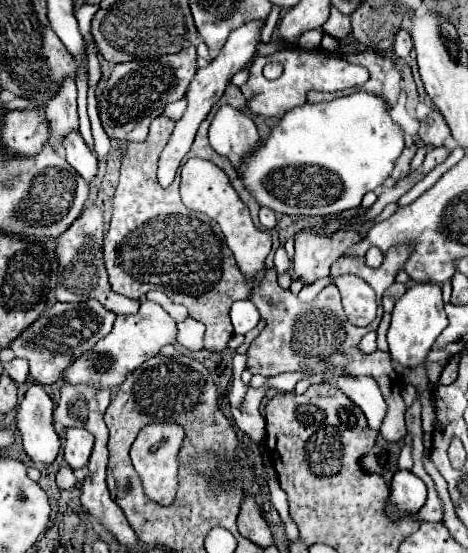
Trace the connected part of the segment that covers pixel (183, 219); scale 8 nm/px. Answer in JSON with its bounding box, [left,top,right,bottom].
[102,109,250,351]

